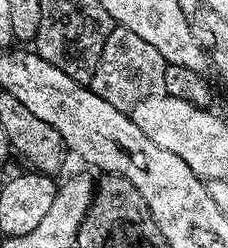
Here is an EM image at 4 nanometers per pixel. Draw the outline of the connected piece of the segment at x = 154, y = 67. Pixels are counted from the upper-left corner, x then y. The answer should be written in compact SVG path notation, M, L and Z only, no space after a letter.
M115 27L107 39L97 63L95 74L90 77L89 88L101 95L105 103L113 103L113 107L129 111L141 99L149 99L153 95L163 92L165 87L165 71L168 63L150 43L133 35L133 31L122 27Z

